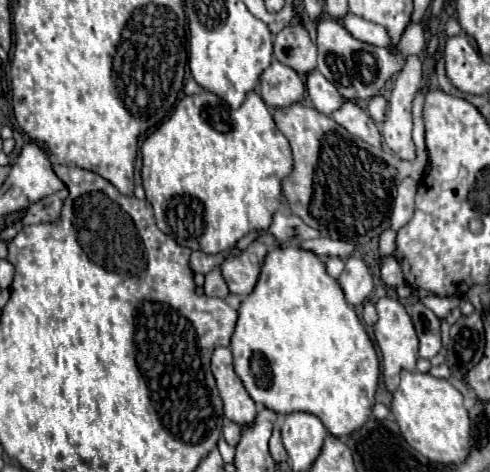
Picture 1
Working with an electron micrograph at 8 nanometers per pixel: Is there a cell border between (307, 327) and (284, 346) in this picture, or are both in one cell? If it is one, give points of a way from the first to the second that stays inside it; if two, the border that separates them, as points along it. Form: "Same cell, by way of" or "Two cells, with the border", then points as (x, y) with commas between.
Same cell, by way of (295, 334)

